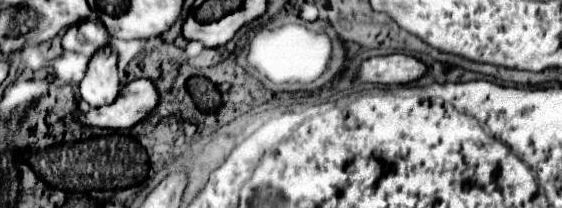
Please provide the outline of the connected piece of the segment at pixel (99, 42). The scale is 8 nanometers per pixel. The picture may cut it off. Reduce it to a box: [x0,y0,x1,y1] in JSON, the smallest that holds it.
[62,20,112,58]

